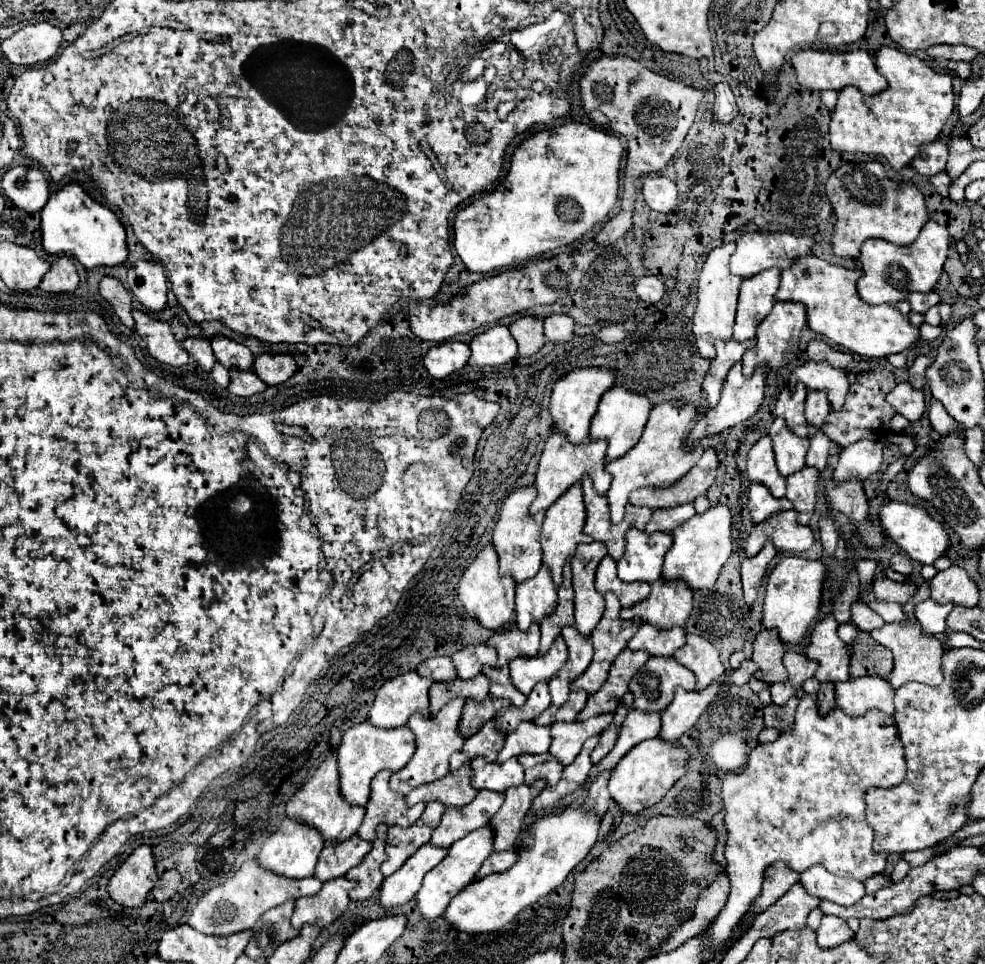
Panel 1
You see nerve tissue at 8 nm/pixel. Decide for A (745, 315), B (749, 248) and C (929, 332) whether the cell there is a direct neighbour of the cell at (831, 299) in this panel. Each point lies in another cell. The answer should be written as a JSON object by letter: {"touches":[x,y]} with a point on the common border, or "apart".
{"A":{"touches":[778,287]},"B":{"touches":[795,261]},"C":{"touches":[919,334]}}

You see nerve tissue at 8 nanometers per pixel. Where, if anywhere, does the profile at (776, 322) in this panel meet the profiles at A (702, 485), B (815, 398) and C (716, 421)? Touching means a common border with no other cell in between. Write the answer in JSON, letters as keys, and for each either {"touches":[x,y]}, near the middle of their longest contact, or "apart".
{"A":"apart","B":"apart","C":{"touches":[754,370]}}

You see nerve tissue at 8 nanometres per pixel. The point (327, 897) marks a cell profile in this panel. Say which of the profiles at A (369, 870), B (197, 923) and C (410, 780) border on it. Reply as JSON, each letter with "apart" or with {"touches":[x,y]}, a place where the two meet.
{"A":{"touches":[352,887]},"B":{"touches":[310,896]},"C":"apart"}

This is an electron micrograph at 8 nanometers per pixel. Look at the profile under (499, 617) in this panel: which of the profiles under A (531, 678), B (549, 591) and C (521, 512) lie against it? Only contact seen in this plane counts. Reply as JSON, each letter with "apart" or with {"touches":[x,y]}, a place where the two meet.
{"A":"apart","B":{"touches":[514,601]},"C":{"touches":[498,564]}}

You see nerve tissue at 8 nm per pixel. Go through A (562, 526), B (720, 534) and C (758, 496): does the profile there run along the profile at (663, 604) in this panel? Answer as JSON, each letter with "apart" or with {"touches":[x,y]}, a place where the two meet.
{"A":"apart","B":{"touches":[678,580]},"C":"apart"}

